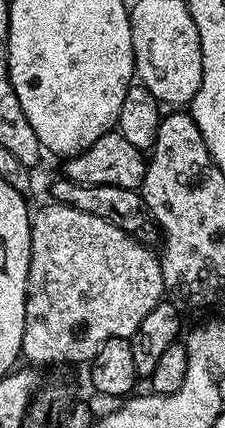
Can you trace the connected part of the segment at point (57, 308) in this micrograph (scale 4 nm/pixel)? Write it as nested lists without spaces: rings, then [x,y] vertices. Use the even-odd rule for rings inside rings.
[[[52,201],[46,202],[46,207],[41,207],[32,212],[29,220],[29,232],[31,233],[31,257],[29,258],[29,276],[27,277],[27,289],[25,290],[25,320],[23,321],[23,341],[21,342],[21,354],[24,362],[34,363],[29,364],[34,368],[41,367],[44,363],[53,363],[49,365],[73,365],[69,363],[82,363],[82,365],[88,364],[95,357],[95,353],[99,353],[99,349],[108,339],[129,339],[135,333],[135,329],[139,329],[139,321],[143,321],[143,317],[147,317],[147,313],[151,313],[151,309],[155,309],[155,305],[162,302],[165,295],[165,286],[163,285],[163,273],[161,272],[161,261],[156,254],[153,255],[146,244],[139,242],[139,240],[133,238],[132,235],[123,233],[123,229],[119,229],[115,225],[111,225],[111,221],[107,221],[103,217],[95,217],[95,213],[83,213],[83,209],[71,209],[67,205],[62,203],[54,203]]]

